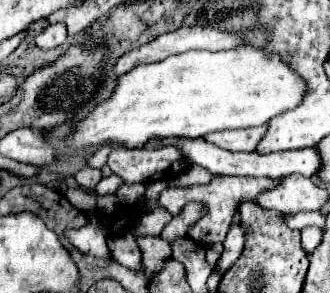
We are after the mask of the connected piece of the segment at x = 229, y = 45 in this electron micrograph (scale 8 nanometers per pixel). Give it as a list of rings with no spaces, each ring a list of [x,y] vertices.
[[[196,25],[196,27],[180,27],[172,33],[166,33],[166,35],[160,35],[156,37],[154,41],[146,43],[146,45],[140,45],[128,53],[124,53],[116,65],[112,67],[112,73],[116,77],[124,75],[128,69],[136,67],[136,65],[142,65],[142,63],[156,63],[156,61],[162,61],[174,53],[184,53],[184,51],[192,51],[192,49],[208,49],[208,51],[220,51],[220,49],[234,49],[236,45],[242,43],[242,37],[236,37],[236,33],[226,33],[226,31],[220,31],[220,29],[214,29],[214,27],[208,27],[208,25]]]

